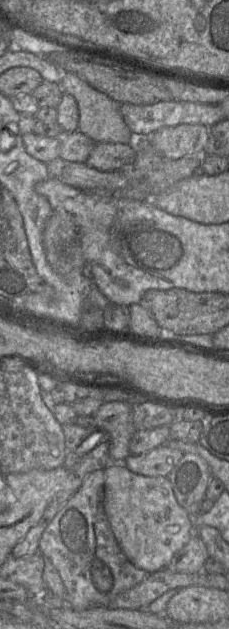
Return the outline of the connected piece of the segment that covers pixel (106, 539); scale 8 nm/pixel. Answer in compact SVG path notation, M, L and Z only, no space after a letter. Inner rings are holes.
M105 469L90 473L78 491L55 515L44 531L39 552L49 558L59 572L67 592L66 604L81 611L92 607L109 607L114 598L141 583L148 573L132 564L120 548L105 512Z

